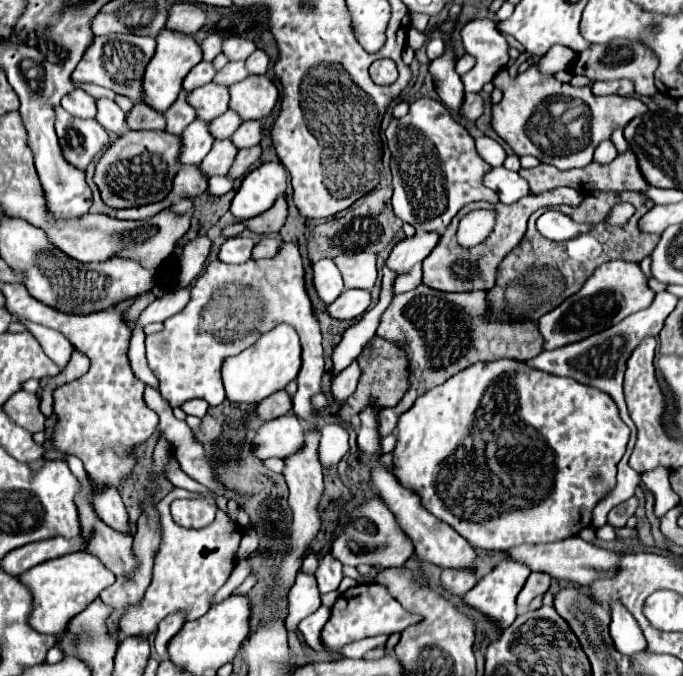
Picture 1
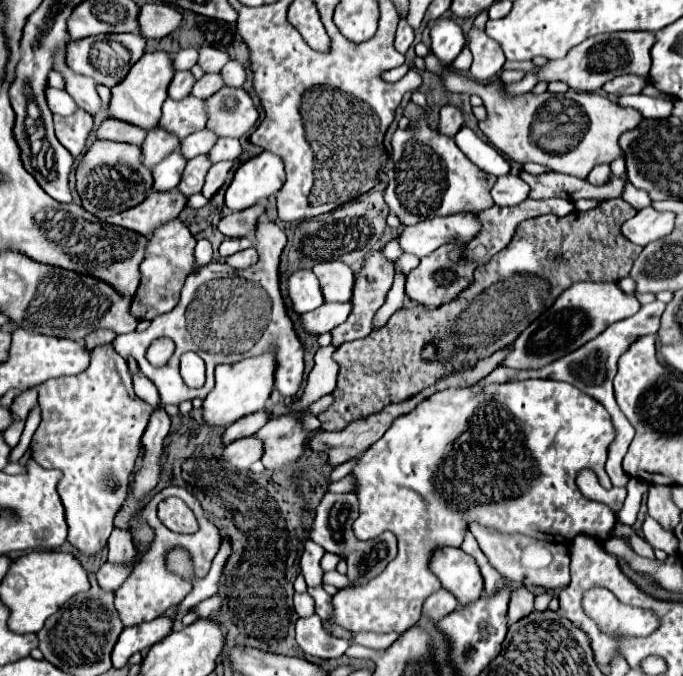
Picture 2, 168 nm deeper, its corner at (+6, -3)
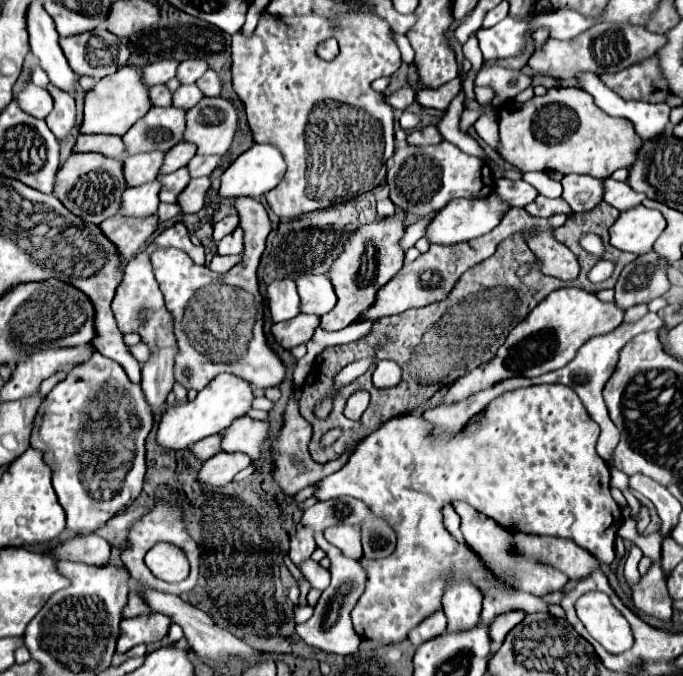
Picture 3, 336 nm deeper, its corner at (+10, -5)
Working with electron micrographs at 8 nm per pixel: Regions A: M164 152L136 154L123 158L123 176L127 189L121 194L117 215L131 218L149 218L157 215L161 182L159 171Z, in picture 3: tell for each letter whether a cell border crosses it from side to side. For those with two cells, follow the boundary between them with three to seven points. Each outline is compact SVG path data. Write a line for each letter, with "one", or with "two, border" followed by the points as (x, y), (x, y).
A: two, border (157, 178), (142, 183), (127, 188)

